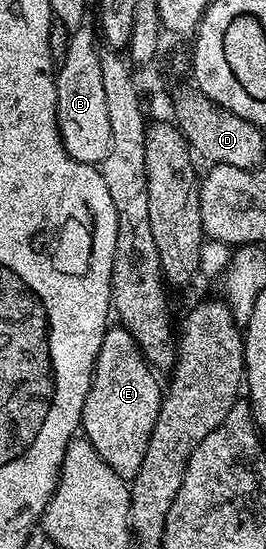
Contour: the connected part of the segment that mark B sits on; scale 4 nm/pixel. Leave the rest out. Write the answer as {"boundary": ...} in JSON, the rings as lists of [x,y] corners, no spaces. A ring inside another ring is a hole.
{"boundary":[[[83,23],[71,32],[66,58],[58,65],[57,121],[65,150],[78,162],[98,165],[111,146],[108,105],[105,102],[103,71],[100,68],[98,35],[95,28]]]}

